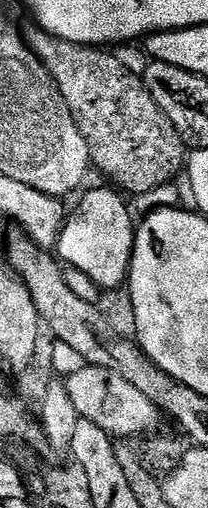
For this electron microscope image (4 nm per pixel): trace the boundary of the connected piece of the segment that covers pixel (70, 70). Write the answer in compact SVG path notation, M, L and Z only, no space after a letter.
M29 21L19 25L22 41L44 64L46 71L60 88L61 96L64 97L69 111L72 112L73 118L76 120L77 127L80 128L81 135L84 136L91 165L114 181L115 187L120 186L119 189L125 193L132 192L134 196L141 196L153 188L174 182L185 167L188 150L185 142L176 132L175 126L168 120L167 114L156 104L148 92L141 75L114 56L113 51L60 40L58 37L52 37L35 21Z

